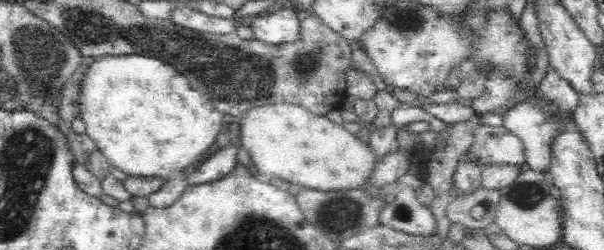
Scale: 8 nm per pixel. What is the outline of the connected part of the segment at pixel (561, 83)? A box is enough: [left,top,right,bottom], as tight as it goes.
[538,66,580,114]

